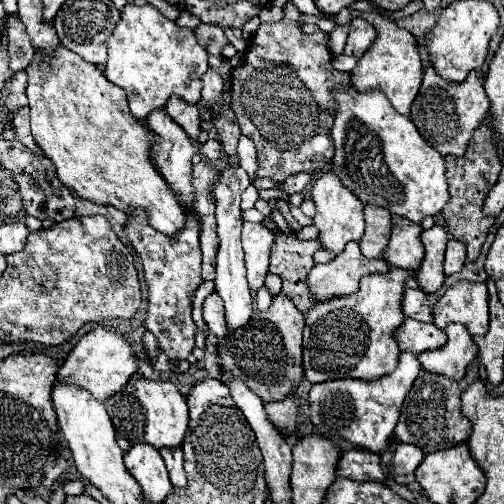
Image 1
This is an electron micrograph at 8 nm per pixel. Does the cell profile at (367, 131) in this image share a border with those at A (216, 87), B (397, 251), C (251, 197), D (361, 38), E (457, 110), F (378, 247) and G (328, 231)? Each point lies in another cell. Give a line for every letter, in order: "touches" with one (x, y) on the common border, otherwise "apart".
A: apart
B: touches (408, 219)
C: apart
D: apart
E: touches (424, 138)
F: touches (381, 206)
G: touches (345, 185)

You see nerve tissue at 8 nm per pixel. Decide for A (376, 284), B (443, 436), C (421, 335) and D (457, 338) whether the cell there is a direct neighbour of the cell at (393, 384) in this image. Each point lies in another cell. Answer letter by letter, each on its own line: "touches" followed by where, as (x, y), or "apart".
A: touches (361, 378)
B: touches (403, 401)
C: touches (409, 351)
D: touches (419, 361)

